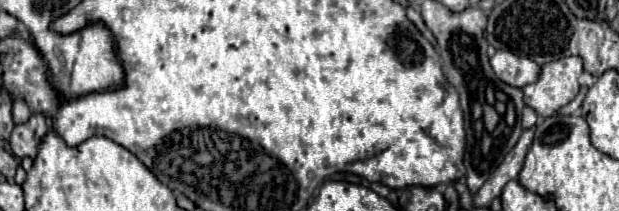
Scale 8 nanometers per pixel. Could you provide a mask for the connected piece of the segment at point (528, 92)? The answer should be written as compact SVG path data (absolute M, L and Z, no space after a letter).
M566 57L542 65L538 79L522 89L524 103L532 107L538 115L550 117L554 111L568 105L578 95L580 73L582 73L580 57Z

